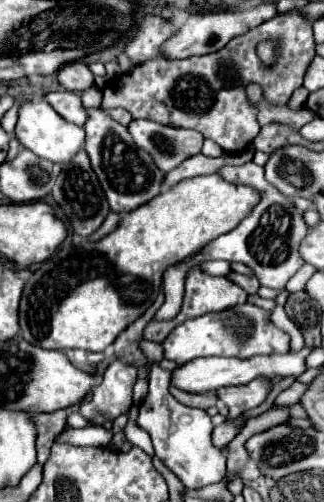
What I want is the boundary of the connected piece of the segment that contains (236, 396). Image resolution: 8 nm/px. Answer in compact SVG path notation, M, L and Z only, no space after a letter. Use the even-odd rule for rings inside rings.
M255 378L255 382L249 382L243 386L227 386L215 394L229 408L229 418L237 418L243 410L261 406L265 402L265 398L271 392L271 390L267 390L267 386L271 386L271 382L273 380L269 380L269 378Z

